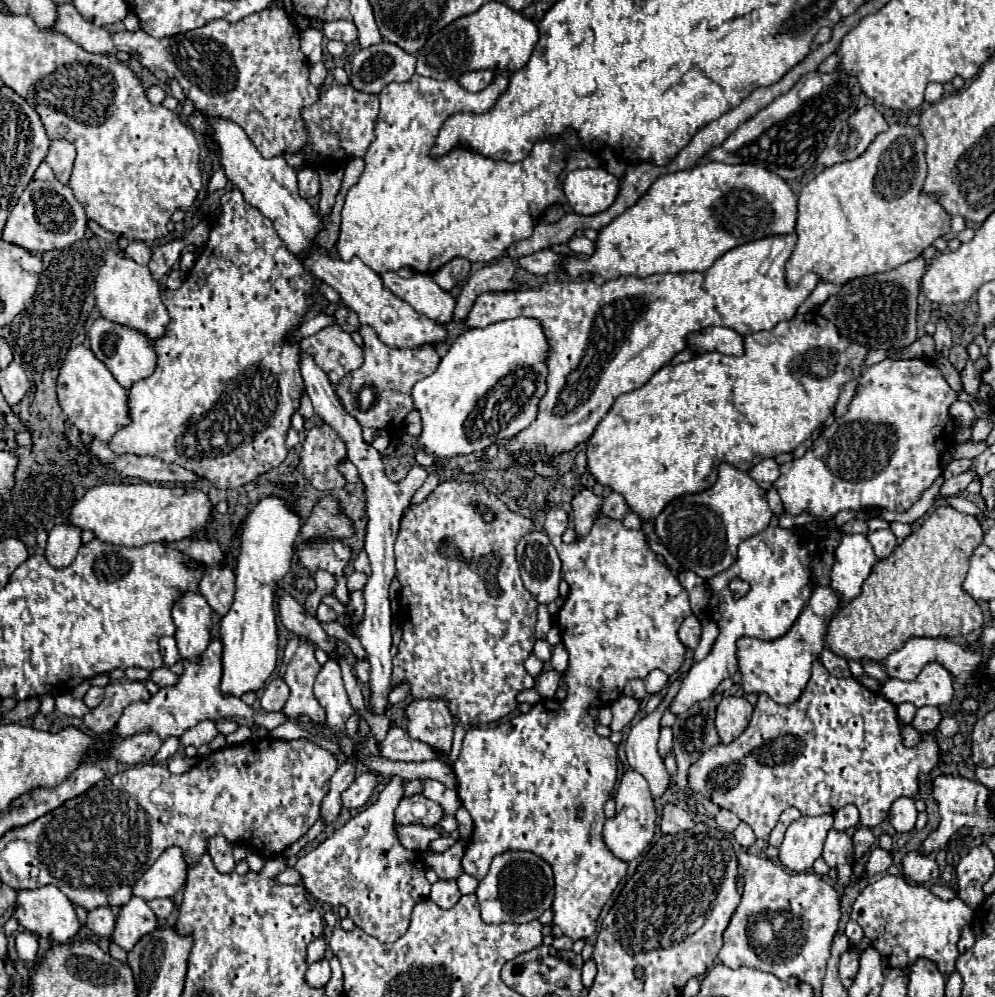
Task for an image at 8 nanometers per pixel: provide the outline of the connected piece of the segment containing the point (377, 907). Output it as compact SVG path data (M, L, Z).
M391 776L375 804L337 828L295 864L303 888L315 900L331 908L345 906L357 928L387 944L407 932L413 906L425 900L431 888L425 878L423 858L417 852L403 848L397 840L393 816L403 798L403 784L401 778Z

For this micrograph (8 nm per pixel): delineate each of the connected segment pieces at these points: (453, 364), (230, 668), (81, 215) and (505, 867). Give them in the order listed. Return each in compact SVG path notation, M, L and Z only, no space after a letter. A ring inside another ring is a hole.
M521 316L515 320L503 320L491 324L487 328L473 328L461 332L453 340L449 352L441 358L437 370L413 386L413 402L415 410L421 414L421 426L423 426L421 434L417 436L417 446L439 460L445 460L481 452L489 444L511 438L517 432L521 432L521 428L527 428L537 416L537 400L545 394L547 350L549 344L545 340L541 324L533 318ZM523 372L527 372L527 380L531 380L531 384L527 382L521 386L519 380Z
M281 498L261 500L247 516L241 534L241 554L237 556L237 592L231 610L221 618L219 638L223 644L223 678L221 692L225 696L241 698L247 692L257 692L265 686L277 666L277 624L275 624L275 586L289 572L293 560L293 546L297 544L301 520L295 516L287 502Z
M41 162L33 180L27 184L25 192L17 200L15 208L9 214L9 220L3 230L3 240L9 244L17 244L29 252L49 252L49 250L63 250L83 238L87 230L87 216L83 206L75 200L73 190L61 184L51 166Z
M505 852L495 856L487 876L479 882L477 900L481 906L481 918L487 924L525 924L537 920L553 902L553 872L551 866L539 860L531 852Z

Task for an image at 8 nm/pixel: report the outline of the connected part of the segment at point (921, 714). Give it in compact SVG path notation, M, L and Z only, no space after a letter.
M925 706L925 708L919 708L917 710L917 716L913 718L913 726L919 730L919 732L935 732L939 722L941 722L941 712L939 708L935 706Z

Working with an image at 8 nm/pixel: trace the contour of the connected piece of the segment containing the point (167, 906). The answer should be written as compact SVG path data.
M159 898L159 900L149 900L149 908L155 912L157 918L167 918L173 912L173 900L171 898Z

